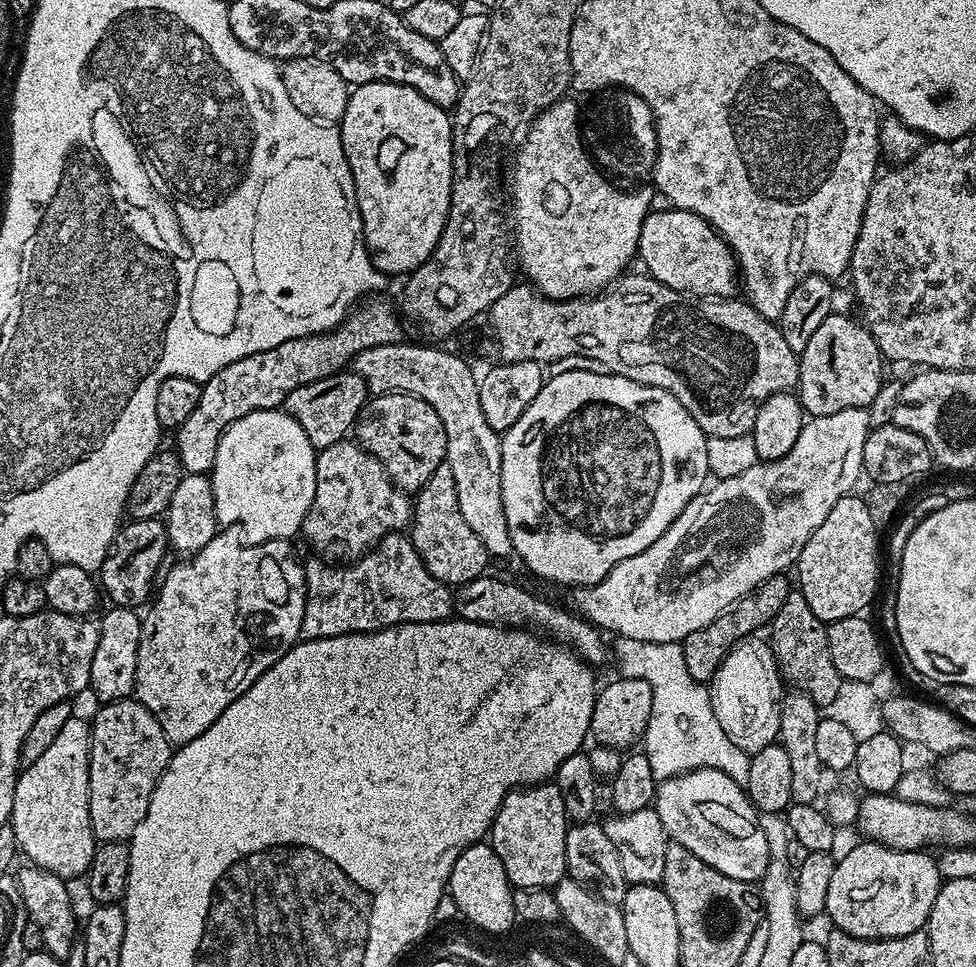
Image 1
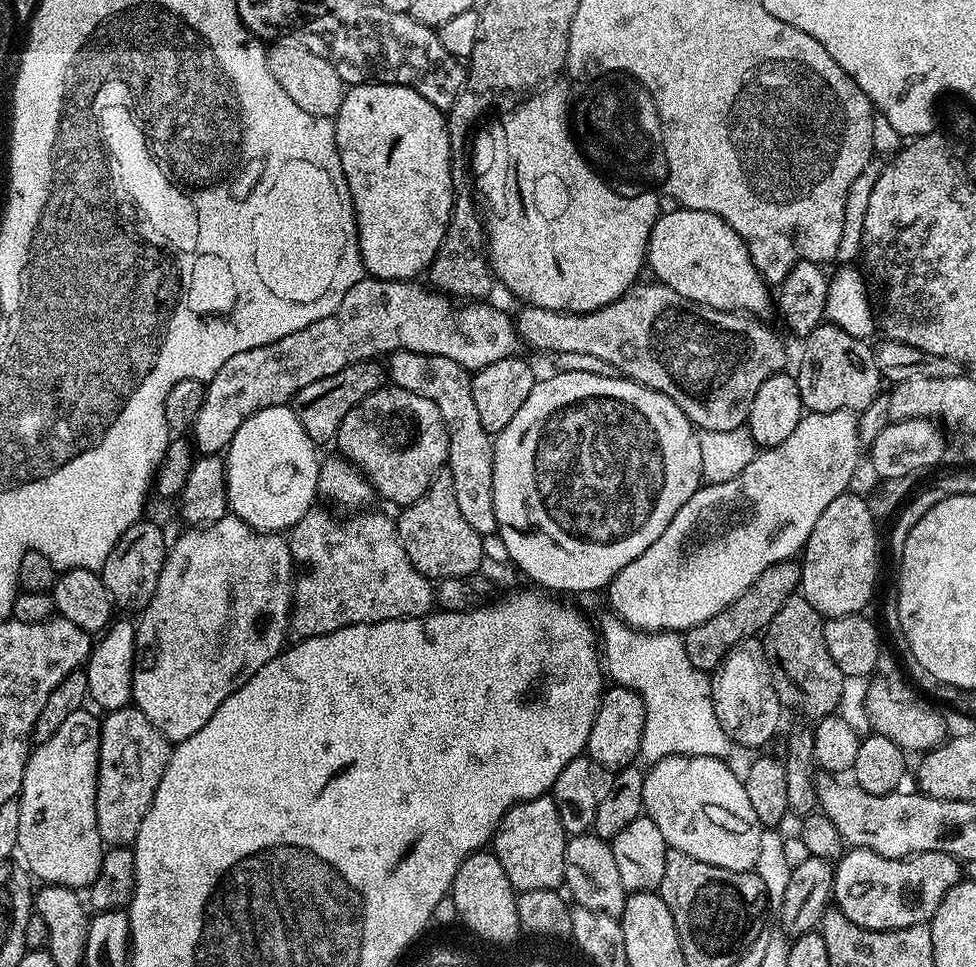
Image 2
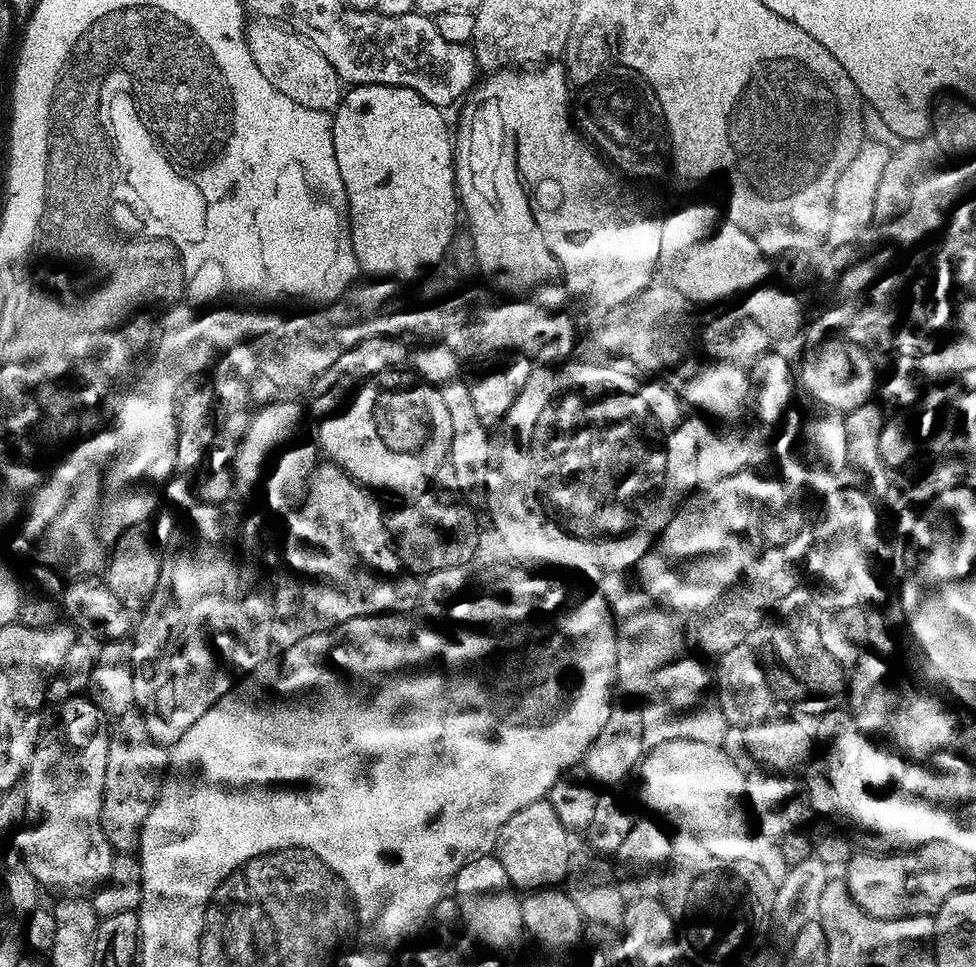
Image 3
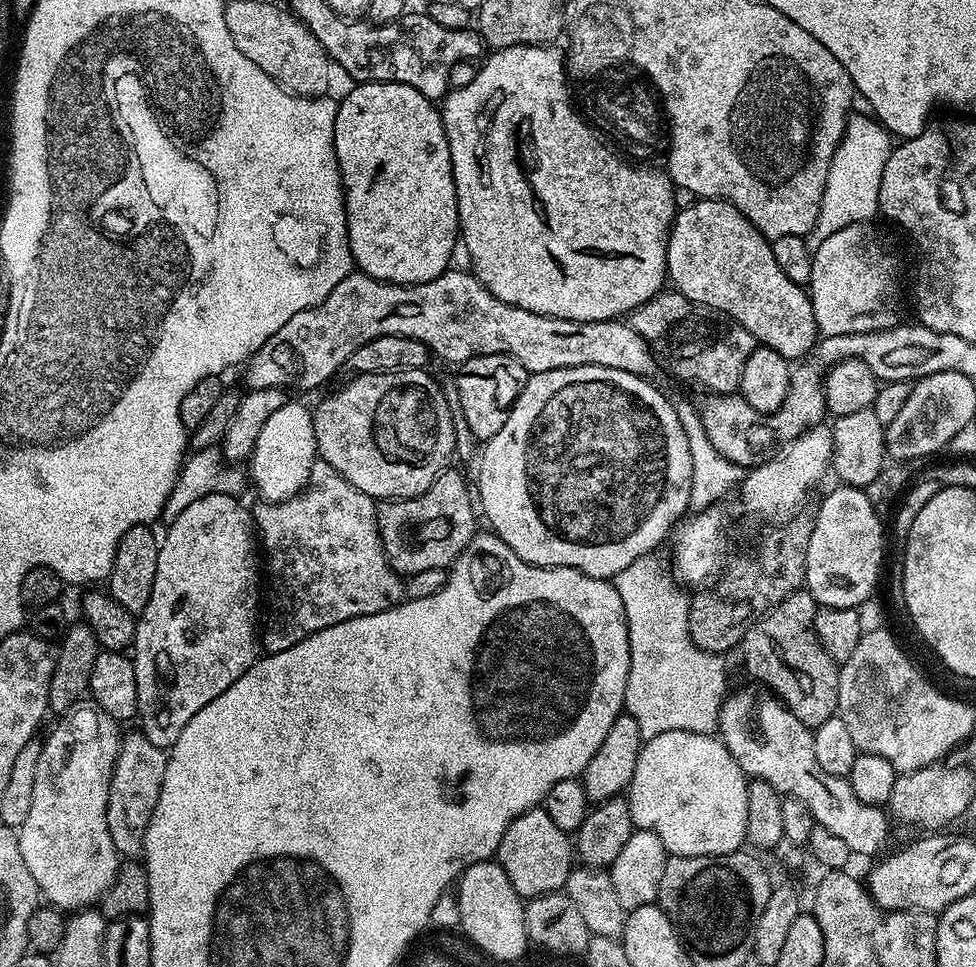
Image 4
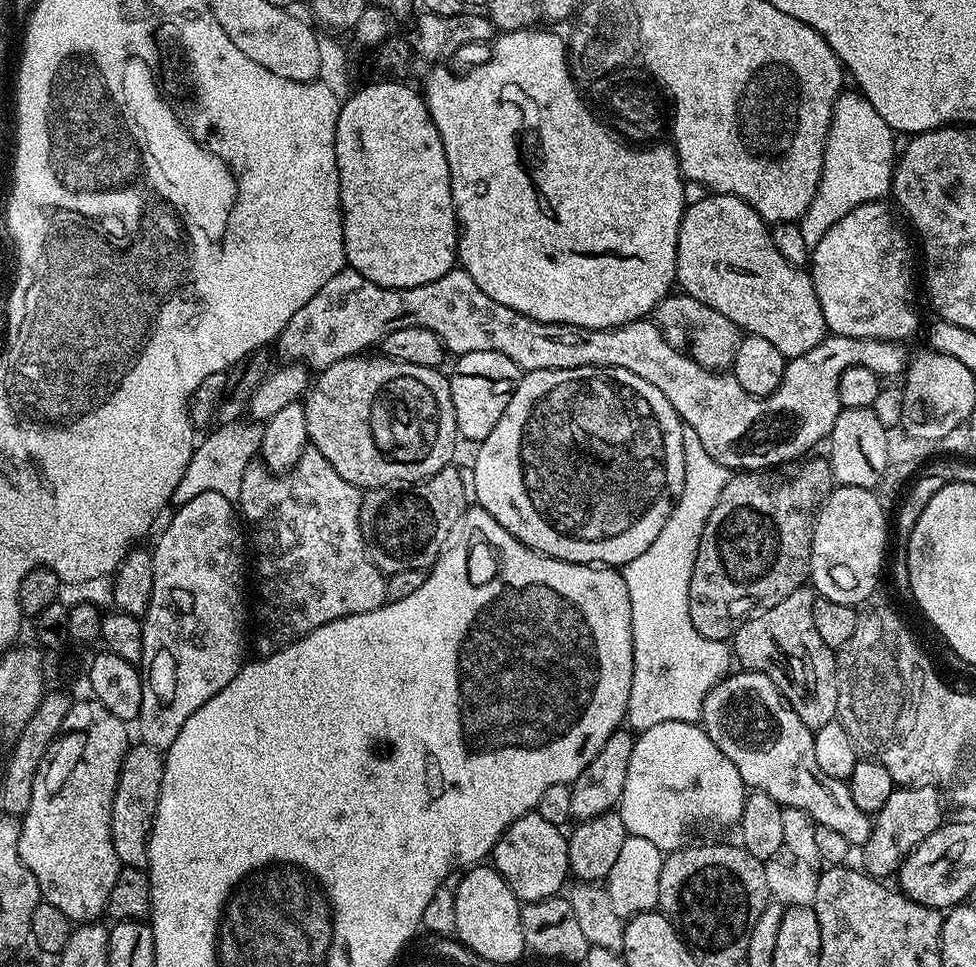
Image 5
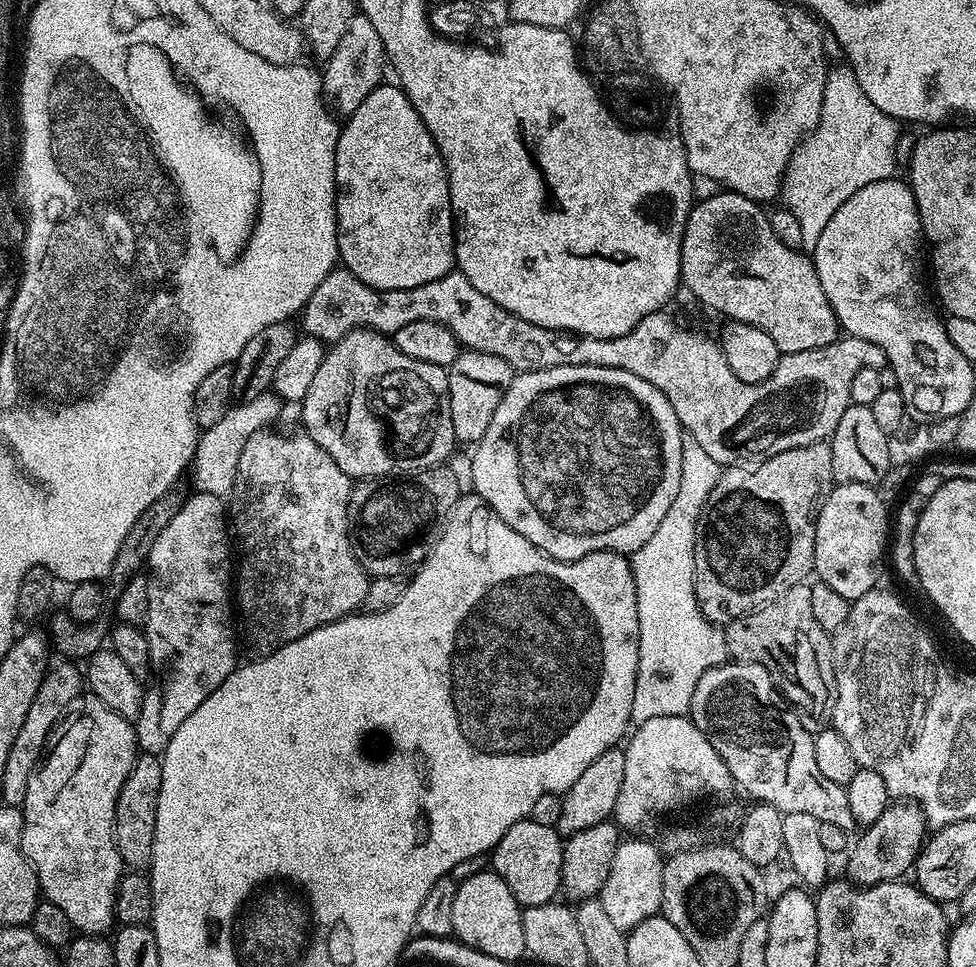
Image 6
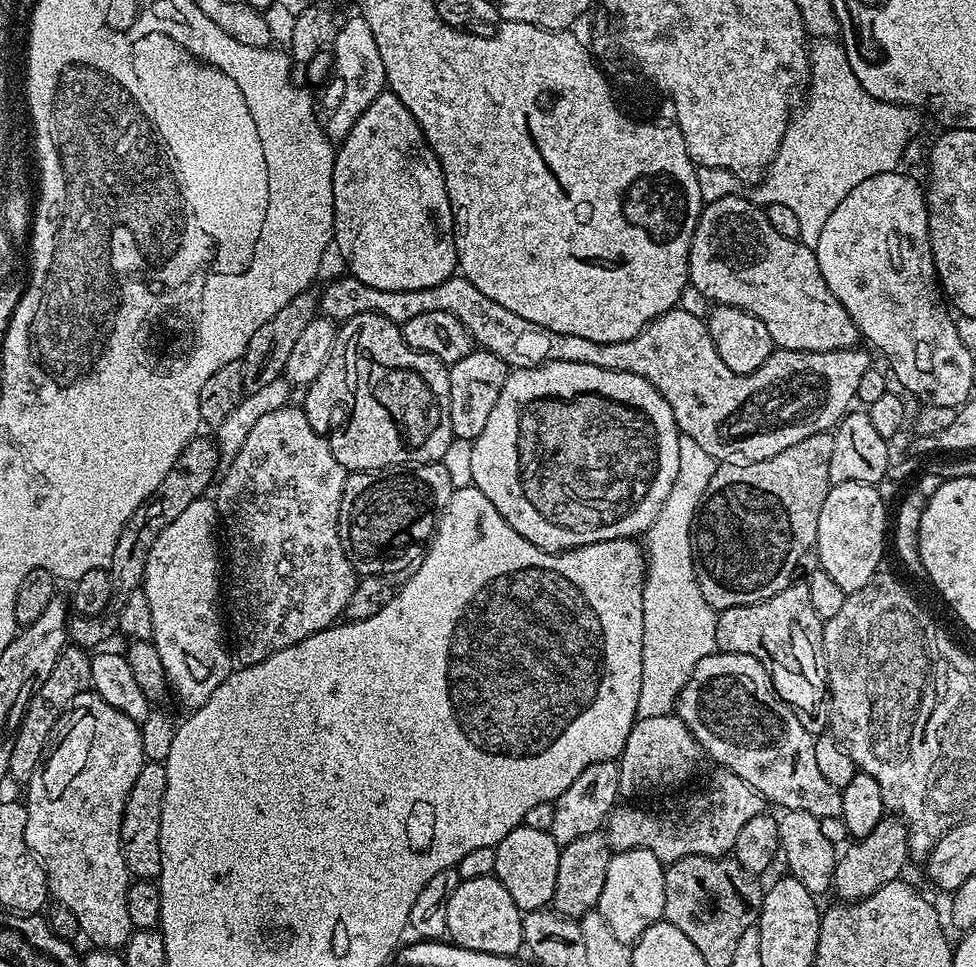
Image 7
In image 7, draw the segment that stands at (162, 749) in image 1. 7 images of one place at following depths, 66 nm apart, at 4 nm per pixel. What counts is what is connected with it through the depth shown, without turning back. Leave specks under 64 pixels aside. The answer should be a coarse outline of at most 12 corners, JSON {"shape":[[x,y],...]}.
{"shape":[[145,762],[126,798],[120,849],[129,873],[162,870],[163,763]]}

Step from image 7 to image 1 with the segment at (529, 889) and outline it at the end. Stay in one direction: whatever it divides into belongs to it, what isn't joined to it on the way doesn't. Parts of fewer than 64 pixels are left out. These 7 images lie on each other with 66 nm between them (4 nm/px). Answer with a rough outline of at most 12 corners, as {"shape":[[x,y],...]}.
{"shape":[[555,782],[506,794],[490,843],[513,889],[555,889],[569,827]]}

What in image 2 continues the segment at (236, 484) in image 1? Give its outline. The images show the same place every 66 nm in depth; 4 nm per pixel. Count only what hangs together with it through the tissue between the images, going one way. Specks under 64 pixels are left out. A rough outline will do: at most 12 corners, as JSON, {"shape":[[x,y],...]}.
{"shape":[[288,404],[223,457],[231,515],[284,534],[318,500],[321,457]]}

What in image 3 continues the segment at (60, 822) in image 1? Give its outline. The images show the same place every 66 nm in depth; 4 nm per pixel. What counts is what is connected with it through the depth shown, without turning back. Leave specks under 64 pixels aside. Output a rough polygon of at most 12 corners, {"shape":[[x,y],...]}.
{"shape":[[76,702],[36,745],[15,847],[37,885],[88,894],[109,717]]}

